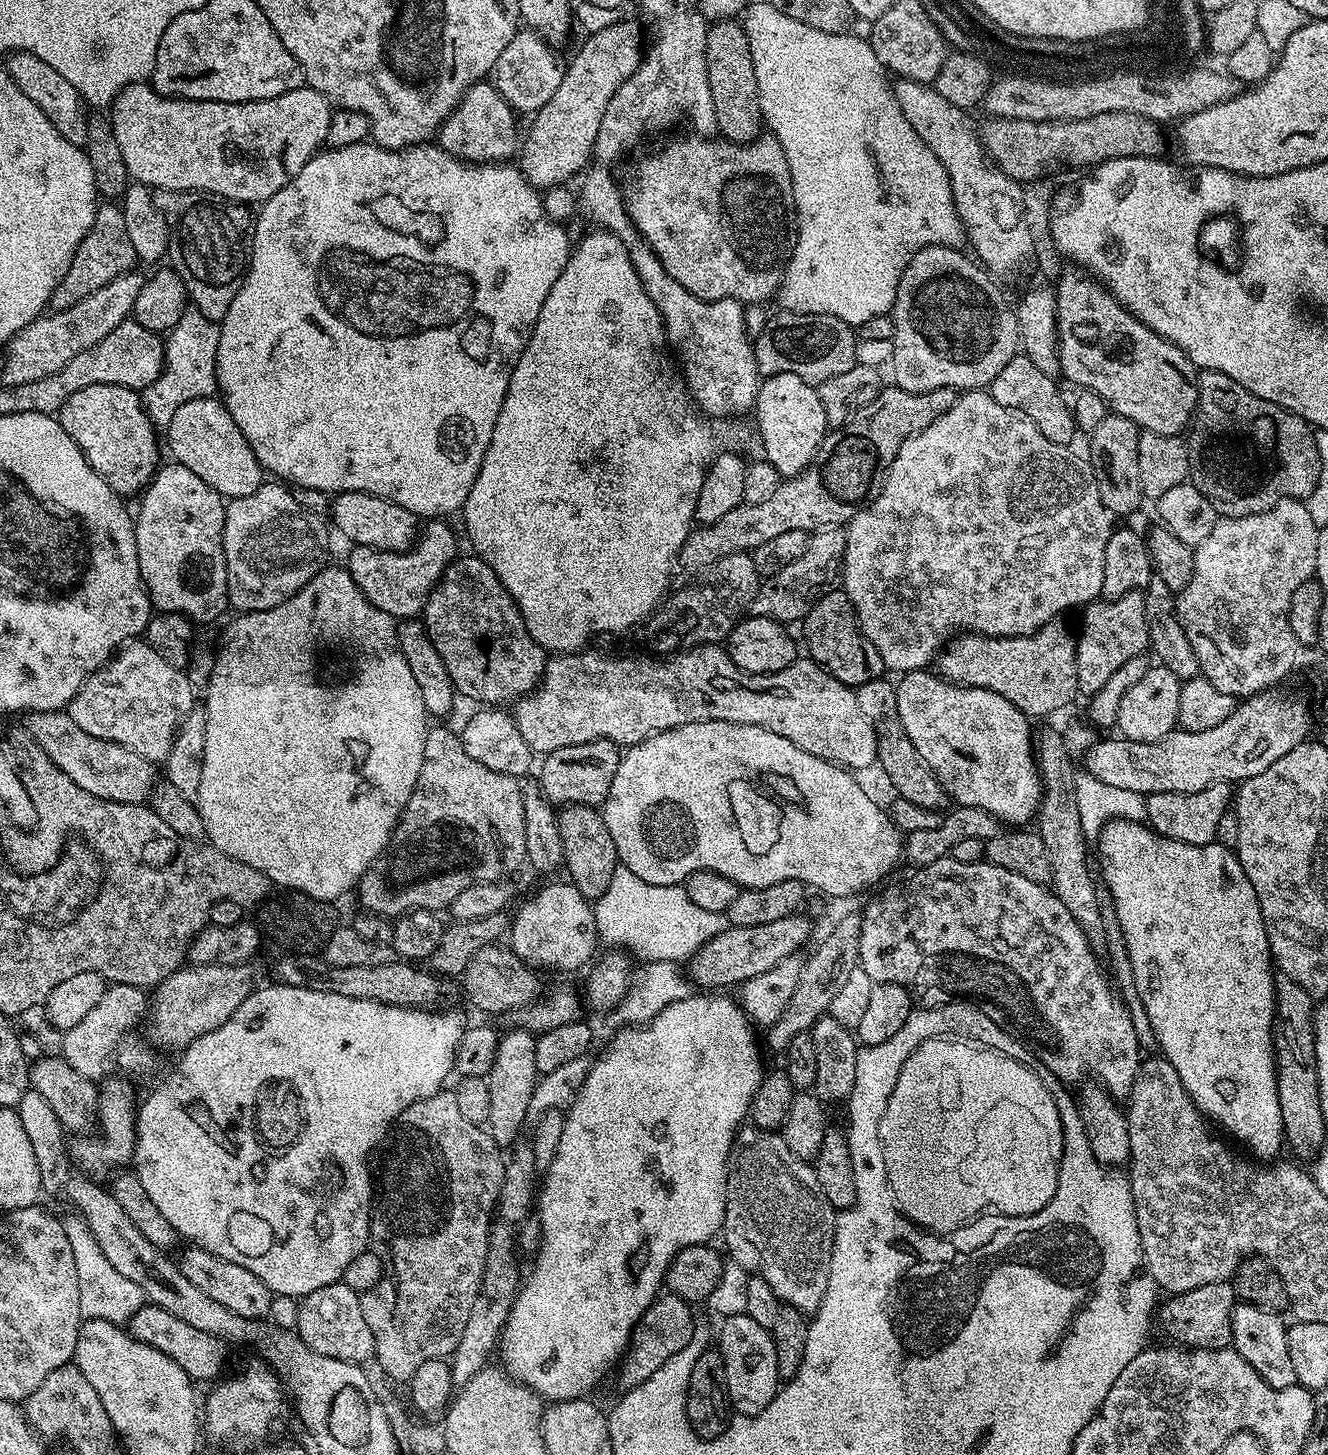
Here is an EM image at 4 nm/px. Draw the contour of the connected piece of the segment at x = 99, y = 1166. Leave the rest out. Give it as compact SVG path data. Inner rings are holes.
M112 1079L103 1081L96 1101L98 1124L104 1127L104 1140L100 1136L84 1134L73 1139L70 1144L70 1159L73 1165L92 1178L100 1178L103 1172L111 1173L113 1170L120 1170L131 1165L136 1154L138 1096L136 1100L131 1086L126 1081Z

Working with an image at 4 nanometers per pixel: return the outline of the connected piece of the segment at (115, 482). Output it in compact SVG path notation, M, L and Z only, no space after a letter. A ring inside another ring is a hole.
M109 384L86 386L86 390L78 390L74 394L70 394L70 398L66 398L66 402L60 407L58 419L62 430L66 430L66 434L70 434L70 438L74 438L78 450L82 450L86 462L90 462L90 466L95 472L122 498L139 497L147 488L148 483L152 481L156 469L162 463L162 457L160 457L162 444L161 441L160 444L156 441L158 429L152 419L148 417L141 393L135 388L110 386Z

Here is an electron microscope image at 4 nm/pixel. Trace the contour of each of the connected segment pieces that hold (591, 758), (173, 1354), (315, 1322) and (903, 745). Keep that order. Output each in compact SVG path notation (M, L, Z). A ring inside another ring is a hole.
M609 740L582 742L578 746L562 746L562 750L554 750L539 761L538 779L544 797L556 806L569 804L603 805L610 794L610 782L614 782L614 773L618 771L621 749Z
M145 1303L143 1308L139 1308L132 1315L126 1328L138 1342L142 1342L146 1346L154 1346L154 1350L162 1350L162 1354L166 1354L166 1358L178 1362L178 1366L182 1366L182 1370L186 1370L186 1374L193 1382L215 1381L225 1371L225 1369L223 1370L224 1363L227 1362L228 1351L230 1351L229 1345L225 1341L219 1340L214 1334L206 1334L195 1326L189 1326L187 1322L182 1322L182 1318L174 1318L174 1314L162 1310L156 1304Z
M343 1282L322 1286L299 1301L300 1313L296 1316L294 1331L297 1336L318 1354L326 1358L338 1358L342 1362L363 1365L376 1355L374 1334L366 1326L366 1314L362 1314L361 1293L350 1290Z
M884 679L867 680L865 684L861 684L855 689L858 707L862 709L862 714L866 714L866 718L874 726L878 768L884 771L885 778L892 783L893 793L906 798L906 802L914 802L914 806L922 806L931 812L947 809L950 804L948 793L938 782L938 778L930 770L930 766L926 766L926 758L922 758L922 754L918 754L914 742L910 742L910 738L902 726L902 718L898 718L896 684Z

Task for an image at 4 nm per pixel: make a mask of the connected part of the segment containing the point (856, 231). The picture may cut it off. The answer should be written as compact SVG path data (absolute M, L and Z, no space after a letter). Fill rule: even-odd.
M770 2L764 4L749 3L746 11L742 16L744 33L750 42L750 58L754 58L754 78L757 79L758 102L760 103L760 112L763 116L763 123L766 125L767 131L771 135L778 138L778 142L782 146L782 150L786 154L786 162L790 166L790 178L792 179L792 189L794 190L794 206L796 207L796 245L792 251L792 256L788 259L788 267L784 270L784 282L780 286L778 293L779 307L786 312L801 312L802 314L822 314L823 316L833 316L834 318L842 318L842 322L853 326L860 325L877 318L879 315L886 315L892 311L892 303L896 300L896 291L898 290L898 282L902 278L902 274L906 270L906 266L910 262L910 258L914 258L914 254L918 254L918 250L929 248L930 246L942 246L943 248L960 248L965 243L966 237L964 227L956 213L956 203L952 197L950 190L950 178L946 174L946 166L942 166L942 162L938 162L938 158L934 158L934 150L930 150L930 146L924 143L922 138L918 138L918 134L914 130L914 126L910 126L910 122L906 122L906 114L902 114L902 110L898 106L898 102L894 98L890 87L889 73L882 66L882 62L878 62L878 54L874 54L871 43L863 36L851 35L848 32L839 32L838 34L830 34L822 30L814 30L814 26L806 26L802 22L798 22L794 18L790 18L786 14L782 14Z

